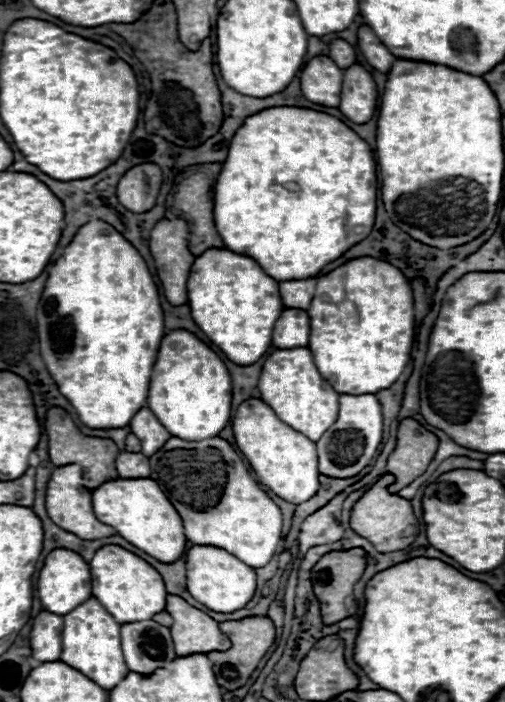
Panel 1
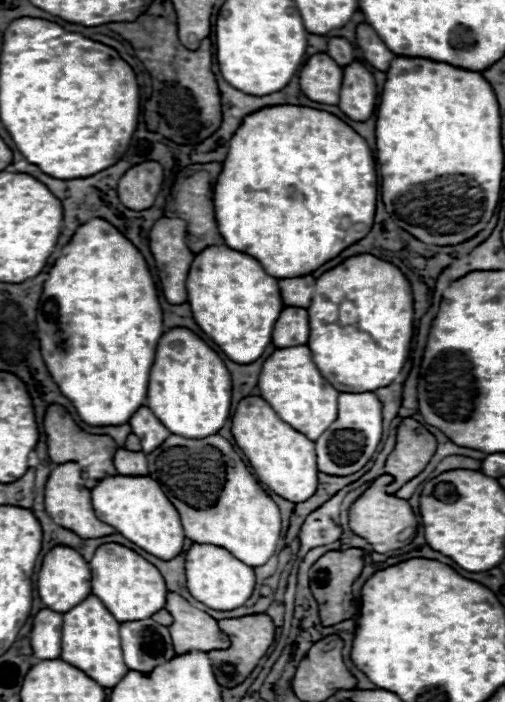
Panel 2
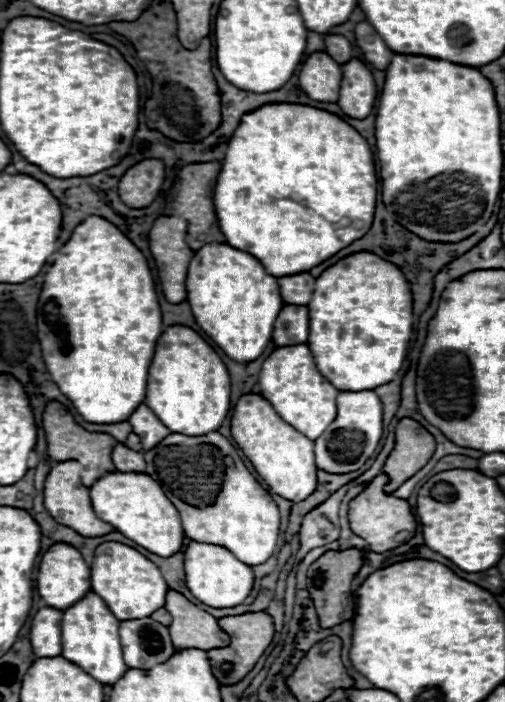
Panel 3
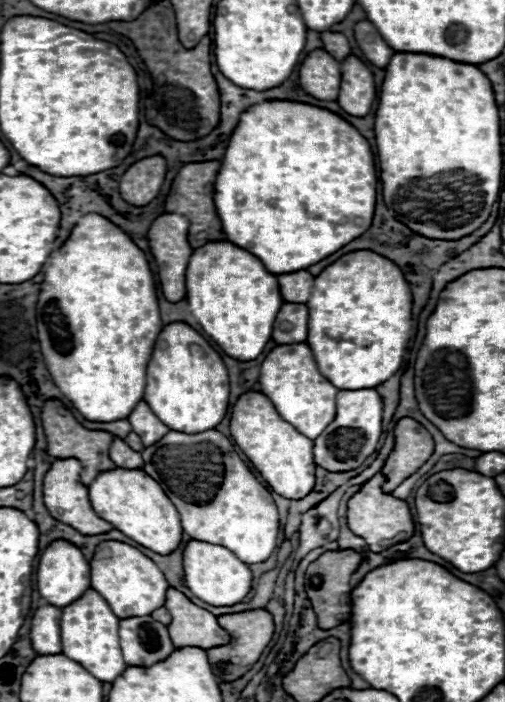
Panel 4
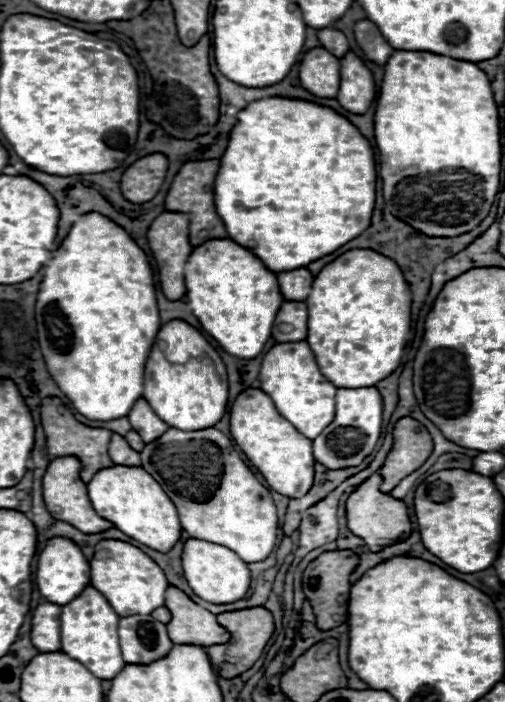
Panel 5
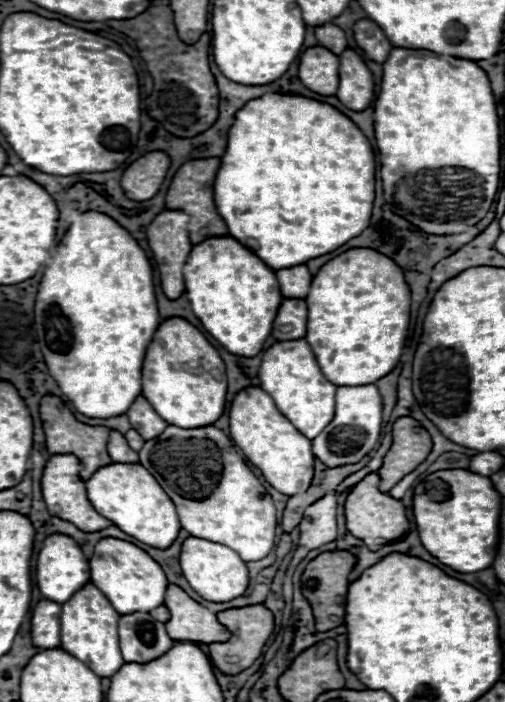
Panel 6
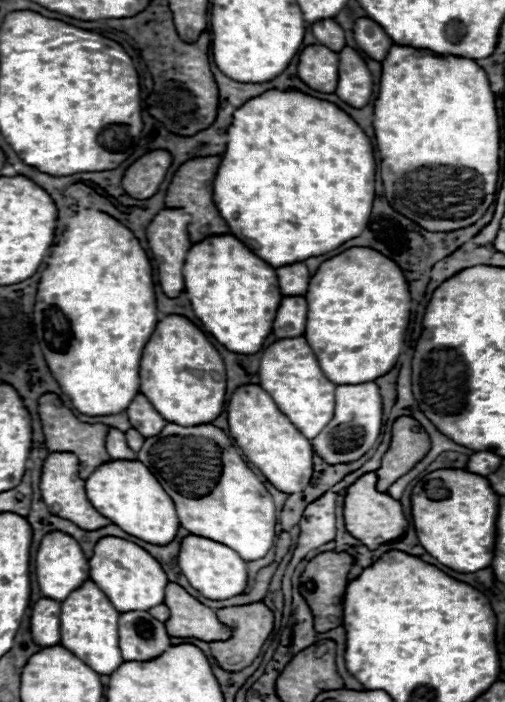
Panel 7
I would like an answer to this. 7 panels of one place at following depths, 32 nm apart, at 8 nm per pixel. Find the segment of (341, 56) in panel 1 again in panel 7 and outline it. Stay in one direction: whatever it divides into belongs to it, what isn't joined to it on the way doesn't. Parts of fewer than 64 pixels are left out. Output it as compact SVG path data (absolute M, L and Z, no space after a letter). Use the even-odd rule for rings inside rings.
M322 20L322 24L314 24L312 32L316 36L316 40L330 48L332 52L340 52L346 46L346 38L344 38L344 30L334 22L334 20Z

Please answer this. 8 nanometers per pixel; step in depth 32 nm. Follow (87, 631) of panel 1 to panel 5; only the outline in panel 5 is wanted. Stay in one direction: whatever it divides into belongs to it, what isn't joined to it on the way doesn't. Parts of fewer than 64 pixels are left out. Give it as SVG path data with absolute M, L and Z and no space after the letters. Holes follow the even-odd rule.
M88 586L74 604L66 604L66 608L62 608L62 652L82 662L100 680L112 680L126 666L118 644L118 620L120 618L110 608L108 600L102 598L96 588Z

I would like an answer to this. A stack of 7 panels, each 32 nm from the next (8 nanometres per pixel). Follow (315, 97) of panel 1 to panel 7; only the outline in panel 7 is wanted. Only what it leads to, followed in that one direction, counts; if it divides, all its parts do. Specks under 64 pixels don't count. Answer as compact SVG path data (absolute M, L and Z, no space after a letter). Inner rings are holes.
M322 44L306 46L300 52L298 76L312 90L326 94L334 92L338 86L338 54L330 52Z

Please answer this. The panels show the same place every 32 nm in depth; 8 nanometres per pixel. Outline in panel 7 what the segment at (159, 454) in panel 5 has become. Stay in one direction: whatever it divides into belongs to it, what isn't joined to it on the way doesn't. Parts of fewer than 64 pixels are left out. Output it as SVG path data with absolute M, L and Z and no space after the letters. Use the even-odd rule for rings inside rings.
M168 422L158 436L144 440L144 446L138 452L138 460L156 476L156 480L162 484L166 494L172 498L172 502L176 504L180 524L190 534L226 544L228 548L236 550L240 558L246 562L264 558L268 550L274 546L276 508L272 496L268 494L260 478L246 466L246 462L234 448L232 440L214 424L182 428L178 424Z

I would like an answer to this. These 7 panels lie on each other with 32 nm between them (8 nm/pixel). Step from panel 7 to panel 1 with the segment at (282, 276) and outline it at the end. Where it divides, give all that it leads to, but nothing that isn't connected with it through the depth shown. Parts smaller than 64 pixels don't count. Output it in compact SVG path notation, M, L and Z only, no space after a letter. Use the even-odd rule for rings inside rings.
M288 280L280 282L280 298L284 308L310 308L310 302L316 292L316 280Z

